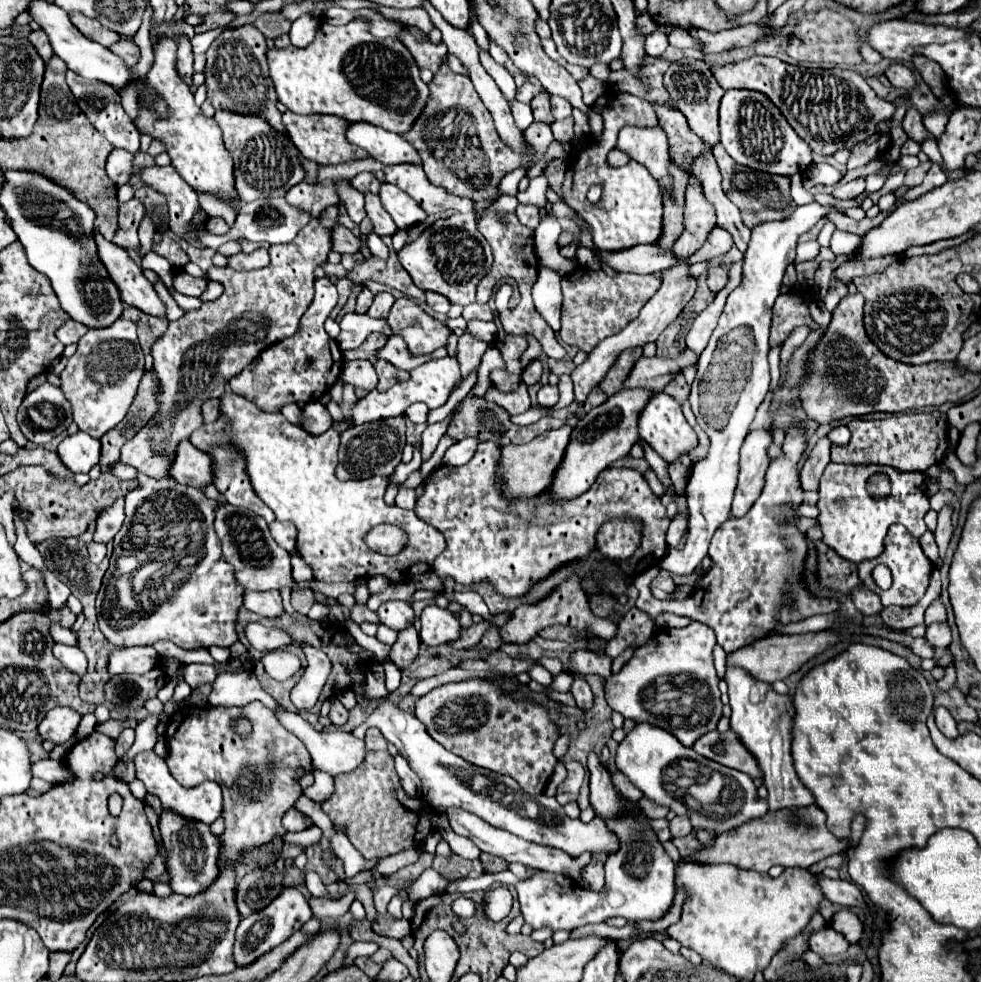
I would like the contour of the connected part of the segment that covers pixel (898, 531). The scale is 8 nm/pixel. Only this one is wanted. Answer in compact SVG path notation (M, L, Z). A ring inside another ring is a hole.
M893 524L889 528L887 538L885 538L885 550L883 550L881 556L877 556L873 560L865 560L865 562L859 564L859 574L861 574L861 580L863 580L865 588L869 588L871 592L875 592L881 598L883 606L913 606L913 604L917 604L921 600L921 596L925 594L927 586L929 586L931 572L933 572L933 564L923 554L923 550L919 546L919 540L915 540L913 536L909 536L907 528L901 526L901 524ZM877 564L885 564L891 570L891 574L893 574L893 586L889 590L881 590L875 584L873 576L871 576L871 570Z

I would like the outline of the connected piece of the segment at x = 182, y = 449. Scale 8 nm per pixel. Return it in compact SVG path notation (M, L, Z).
M183 440L177 448L177 460L173 462L173 478L185 486L205 490L215 478L211 456L197 450L189 440Z

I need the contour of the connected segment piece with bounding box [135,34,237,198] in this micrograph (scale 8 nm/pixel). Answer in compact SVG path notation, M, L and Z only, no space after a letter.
M157 34L155 38L151 38L151 44L153 44L155 62L147 74L145 84L155 90L155 96L159 96L159 100L165 100L169 114L167 114L167 118L157 118L155 108L147 106L147 102L141 100L141 102L137 102L139 114L137 114L135 126L143 134L149 134L151 138L165 144L173 168L195 190L215 192L221 198L223 196L235 198L237 194L235 194L235 186L233 186L233 160L231 160L229 152L223 148L221 130L217 128L215 120L205 118L201 114L199 106L195 106L195 102L193 102L193 94L189 92L189 86L177 76L177 70L175 70L177 46L175 46L175 42L165 34Z

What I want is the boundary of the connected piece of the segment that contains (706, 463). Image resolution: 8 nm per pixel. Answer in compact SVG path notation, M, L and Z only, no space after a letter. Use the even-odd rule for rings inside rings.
M817 202L797 206L793 216L781 222L765 222L753 228L749 248L743 258L743 274L739 286L729 294L725 310L719 318L717 328L699 356L699 368L691 386L689 402L697 424L707 432L711 446L709 454L697 462L687 482L687 504L689 504L689 534L681 550L669 547L661 560L661 568L677 576L693 574L701 560L707 556L709 540L713 532L731 516L733 492L737 486L737 464L739 448L749 434L751 420L763 398L769 392L769 330L771 330L771 308L775 298L781 294L781 278L789 262L795 260L795 246L799 234L811 230L819 218L827 214L829 206Z

